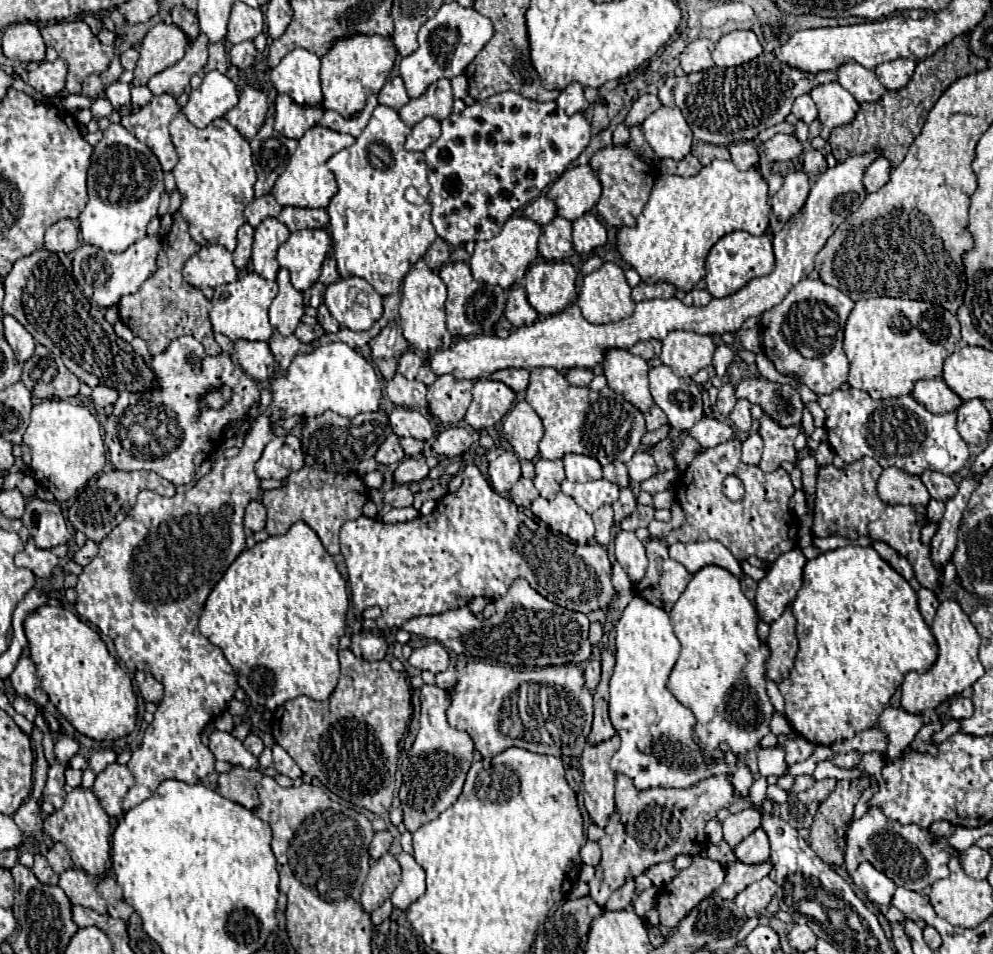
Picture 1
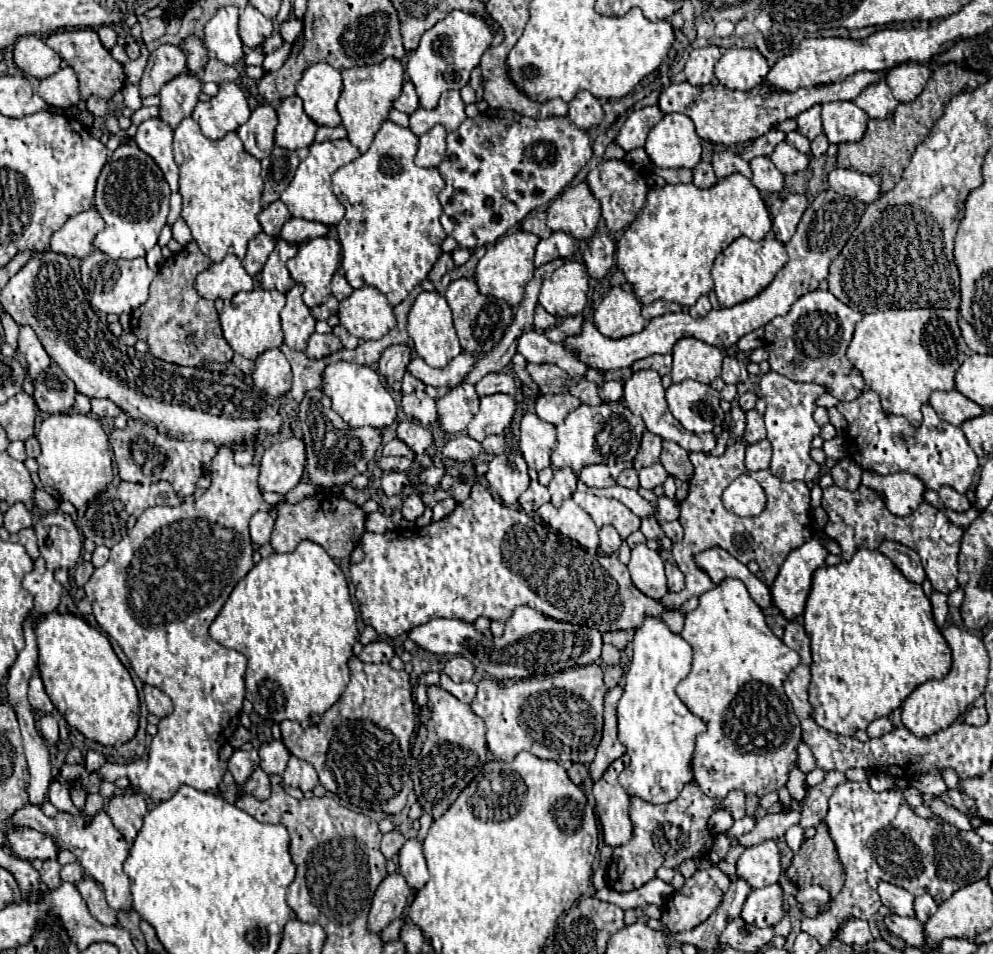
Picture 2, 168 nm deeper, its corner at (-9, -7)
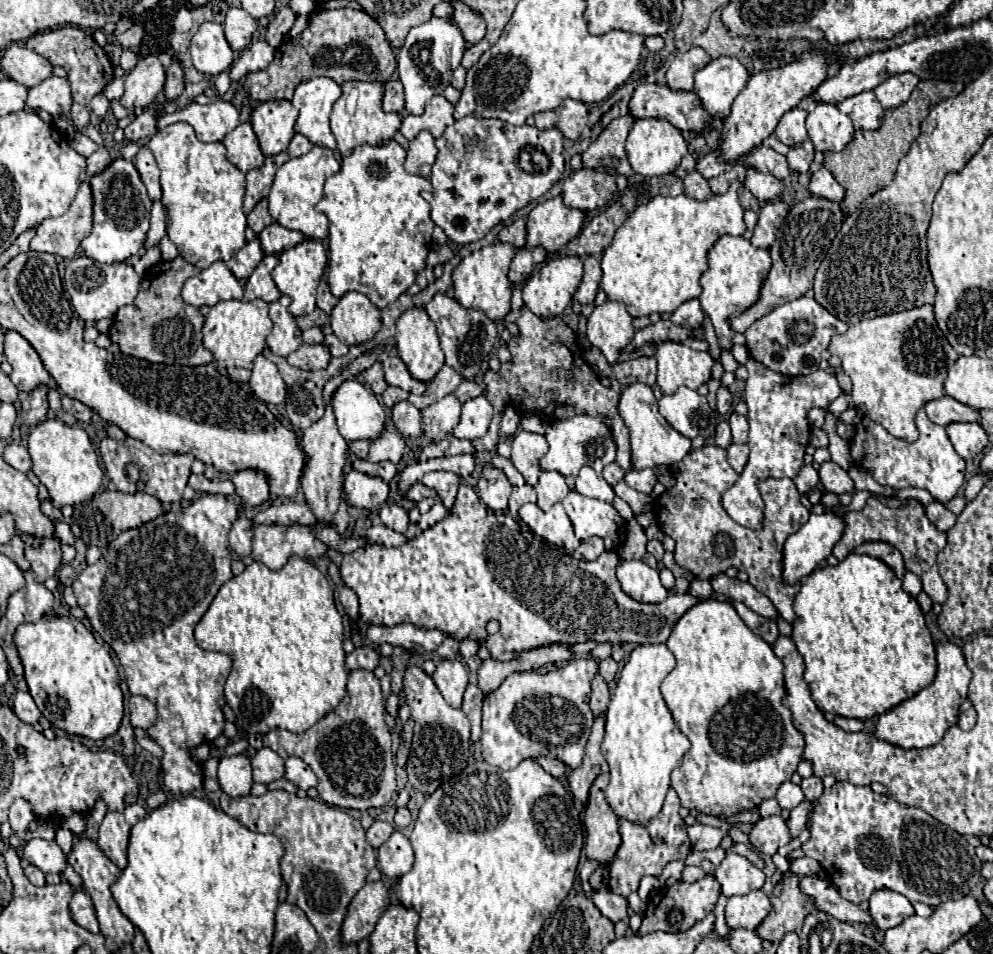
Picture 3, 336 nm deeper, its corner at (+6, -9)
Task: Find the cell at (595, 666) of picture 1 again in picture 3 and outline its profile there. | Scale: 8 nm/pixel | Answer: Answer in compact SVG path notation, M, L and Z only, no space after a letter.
M606 658L606 660L602 660L602 662L598 664L598 668L600 668L600 674L602 674L602 678L604 678L606 682L612 682L612 680L616 678L618 664L616 664L612 658Z

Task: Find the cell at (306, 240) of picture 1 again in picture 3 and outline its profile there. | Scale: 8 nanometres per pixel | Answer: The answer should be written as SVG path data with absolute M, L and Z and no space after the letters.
M304 240L300 244L296 244L294 248L280 254L280 264L274 268L272 278L278 286L278 290L292 298L292 304L288 306L292 316L310 314L316 308L316 288L318 288L318 282L326 268L326 262L328 262L326 248L318 240Z

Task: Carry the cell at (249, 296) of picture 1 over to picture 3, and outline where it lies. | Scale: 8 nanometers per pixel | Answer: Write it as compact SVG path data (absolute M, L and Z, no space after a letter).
M260 298L256 300L228 300L212 306L204 322L204 346L214 354L218 366L228 368L252 368L252 360L264 350L266 336L272 330L272 320L268 318L268 304Z

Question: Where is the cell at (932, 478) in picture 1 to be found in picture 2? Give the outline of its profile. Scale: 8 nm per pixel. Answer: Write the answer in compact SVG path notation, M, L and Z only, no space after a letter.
M943 486L941 490L939 490L939 498L941 498L941 502L945 504L945 508L951 508L951 510L955 510L955 512L967 512L969 510L969 500L963 496L963 494L959 494L959 492L955 492L953 488L949 488L949 486Z

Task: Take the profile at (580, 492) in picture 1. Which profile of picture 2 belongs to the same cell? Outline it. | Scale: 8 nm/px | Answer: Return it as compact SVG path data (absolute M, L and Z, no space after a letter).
M575 492L573 500L593 518L597 528L611 524L617 528L619 536L625 540L631 532L635 532L641 524L641 518L635 516L625 504L621 504L615 498L599 498L595 494L585 494L585 492Z

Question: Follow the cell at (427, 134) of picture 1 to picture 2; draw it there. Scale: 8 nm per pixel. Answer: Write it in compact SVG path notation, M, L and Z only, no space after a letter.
M433 126L427 134L419 138L419 152L415 156L415 164L423 168L437 168L439 162L445 158L445 128L443 126Z

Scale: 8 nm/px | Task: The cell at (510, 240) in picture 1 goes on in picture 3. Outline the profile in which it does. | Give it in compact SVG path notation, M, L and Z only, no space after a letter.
M494 242L486 248L472 252L468 258L464 258L452 274L456 300L464 308L484 310L486 316L494 322L502 320L510 312L510 298L512 298L512 292L514 292L514 284L508 278L508 268L510 268L514 254L516 254L516 248L512 244Z

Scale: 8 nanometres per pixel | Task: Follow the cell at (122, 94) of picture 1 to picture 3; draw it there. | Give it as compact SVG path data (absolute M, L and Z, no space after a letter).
M114 78L114 80L108 84L108 88L104 88L104 96L106 96L108 100L120 100L120 98L122 98L122 92L124 92L124 82L122 82L122 78Z

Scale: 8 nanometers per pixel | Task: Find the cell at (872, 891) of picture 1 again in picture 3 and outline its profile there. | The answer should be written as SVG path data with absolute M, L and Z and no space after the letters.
M876 890L870 896L870 914L880 930L888 930L914 914L908 898L892 890Z

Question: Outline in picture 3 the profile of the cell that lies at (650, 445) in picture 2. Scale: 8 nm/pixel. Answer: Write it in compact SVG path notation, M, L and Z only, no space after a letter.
M526 306L512 310L508 314L510 322L516 322L520 328L520 338L512 338L508 342L508 350L512 354L510 364L502 364L500 372L488 370L484 376L484 396L494 406L494 418L486 436L475 439L472 444L476 451L494 452L499 441L500 418L506 406L514 406L516 410L528 412L538 410L550 420L564 420L572 414L590 414L590 416L606 416L612 424L612 434L616 436L618 456L616 464L628 472L632 468L632 452L630 452L630 434L624 420L618 416L618 398L620 394L614 388L606 388L600 384L594 370L580 356L580 348L576 346L576 332L570 330L560 316L556 318L538 318Z

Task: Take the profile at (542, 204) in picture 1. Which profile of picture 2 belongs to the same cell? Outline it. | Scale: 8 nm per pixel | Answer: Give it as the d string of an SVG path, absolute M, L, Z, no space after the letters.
M535 212L531 216L527 216L523 222L521 222L521 230L525 232L531 232L539 238L549 238L551 236L551 230L547 228L545 224L545 212Z

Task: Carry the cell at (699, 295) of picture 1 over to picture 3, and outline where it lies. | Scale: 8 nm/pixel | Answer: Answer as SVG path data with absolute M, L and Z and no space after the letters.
M694 298L694 300L688 300L684 302L674 314L672 314L672 322L674 324L688 324L688 326L696 326L696 324L702 324L702 318L704 318L704 312L700 308L700 302Z

